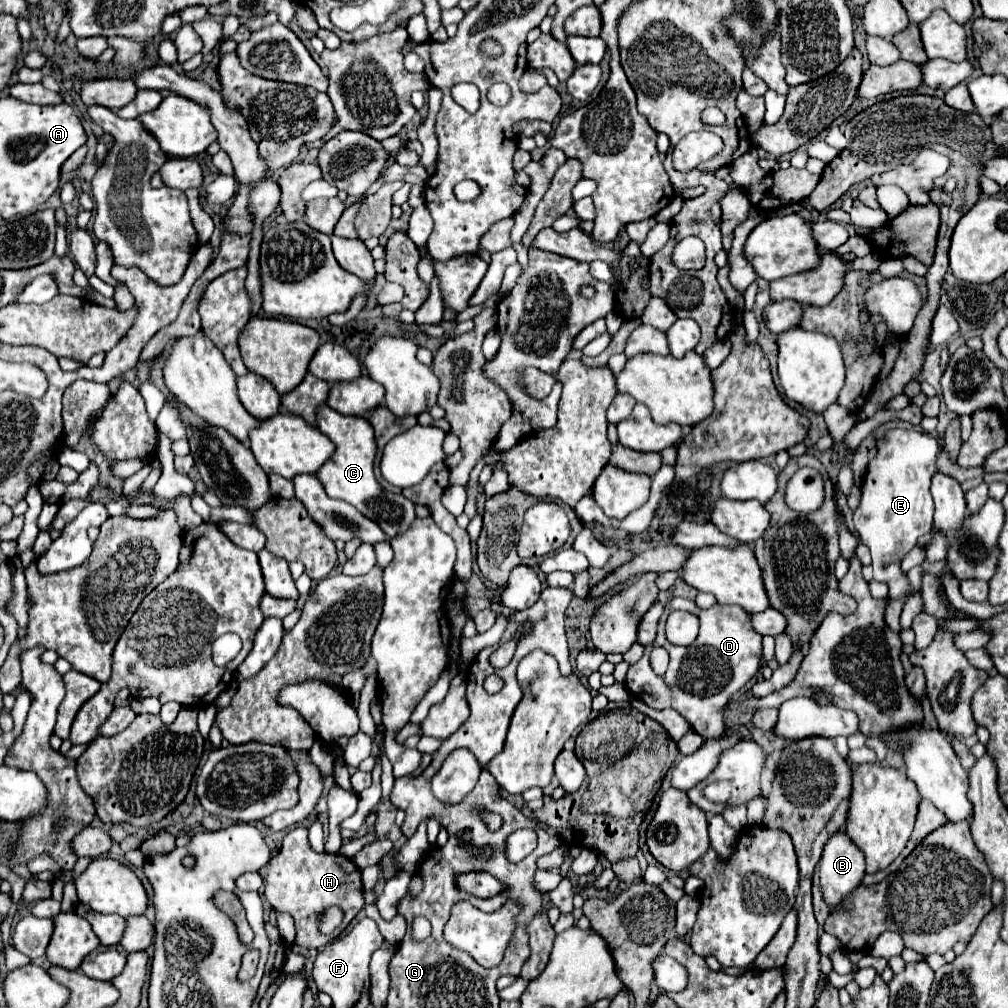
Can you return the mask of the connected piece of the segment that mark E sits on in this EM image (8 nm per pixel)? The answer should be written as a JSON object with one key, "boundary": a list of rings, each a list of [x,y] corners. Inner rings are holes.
{"boundary":[[[894,429],[878,441],[878,455],[868,465],[862,499],[854,511],[854,529],[860,541],[872,553],[874,579],[890,587],[890,599],[908,593],[908,579],[900,571],[900,561],[916,545],[916,539],[932,531],[934,503],[930,495],[930,479],[936,467],[938,443],[929,433],[918,430]]]}

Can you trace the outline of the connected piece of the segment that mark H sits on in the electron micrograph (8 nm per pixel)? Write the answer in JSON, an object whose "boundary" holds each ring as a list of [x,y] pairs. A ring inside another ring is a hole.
{"boundary":[[[296,827],[290,833],[284,835],[280,851],[268,861],[266,867],[262,867],[264,877],[264,897],[266,901],[280,913],[290,913],[296,921],[296,945],[302,945],[306,949],[318,949],[334,941],[348,923],[358,915],[358,911],[364,907],[362,897],[362,875],[360,869],[354,867],[354,863],[348,857],[342,855],[330,855],[330,853],[316,853],[308,845],[308,829]],[[336,905],[344,911],[344,923],[332,931],[332,935],[320,935],[316,931],[316,911]]]}

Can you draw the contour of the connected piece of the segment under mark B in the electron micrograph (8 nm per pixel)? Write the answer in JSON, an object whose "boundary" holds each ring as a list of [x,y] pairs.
{"boundary":[[[838,831],[826,845],[820,859],[820,885],[830,909],[840,907],[844,895],[854,891],[864,877],[864,853],[852,839]]]}

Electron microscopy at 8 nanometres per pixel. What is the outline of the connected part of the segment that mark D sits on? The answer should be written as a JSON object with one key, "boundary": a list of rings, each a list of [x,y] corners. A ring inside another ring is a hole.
{"boundary":[[[672,597],[666,603],[664,615],[660,617],[654,647],[664,647],[670,653],[668,671],[664,675],[656,675],[652,671],[648,661],[652,645],[648,645],[642,659],[628,669],[624,681],[626,689],[652,709],[676,709],[704,739],[724,735],[724,707],[728,705],[732,695],[738,693],[760,669],[762,635],[752,631],[750,615],[740,605],[716,605],[710,609],[700,609],[694,601],[688,601],[684,597]],[[676,609],[686,609],[700,619],[700,633],[696,641],[688,647],[668,643],[664,635],[666,617]]]}

